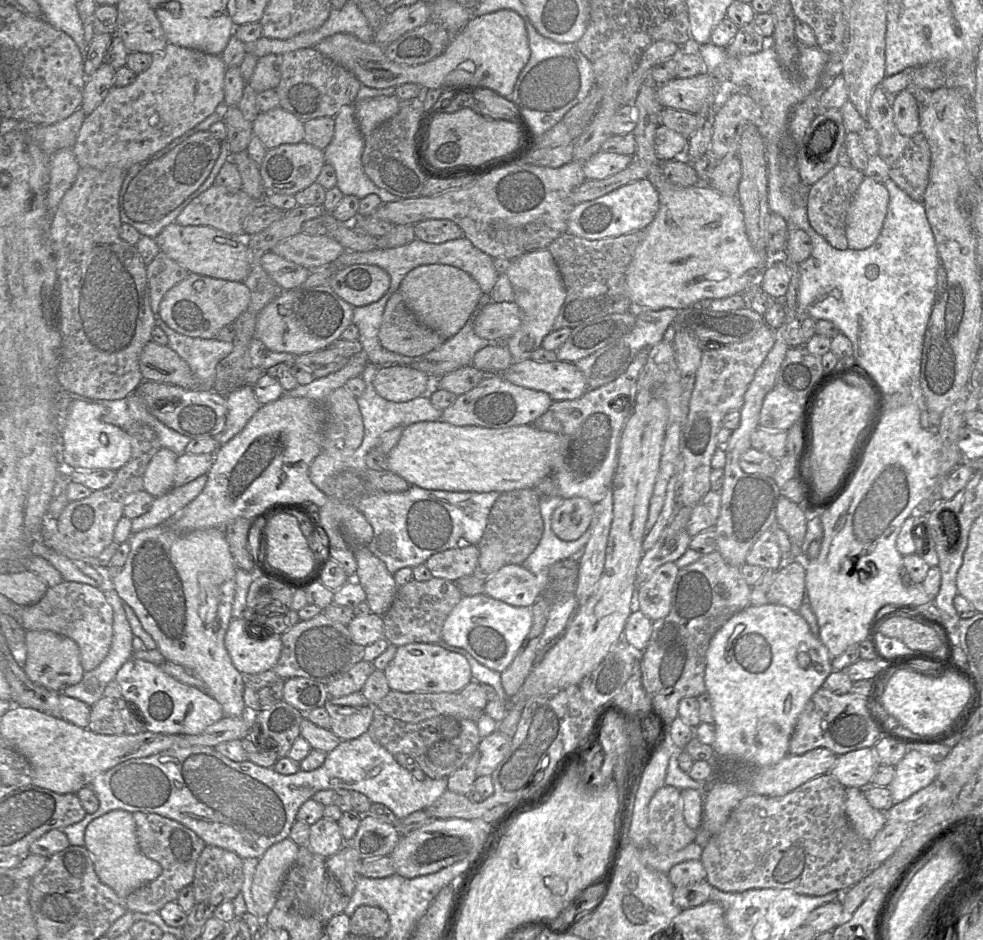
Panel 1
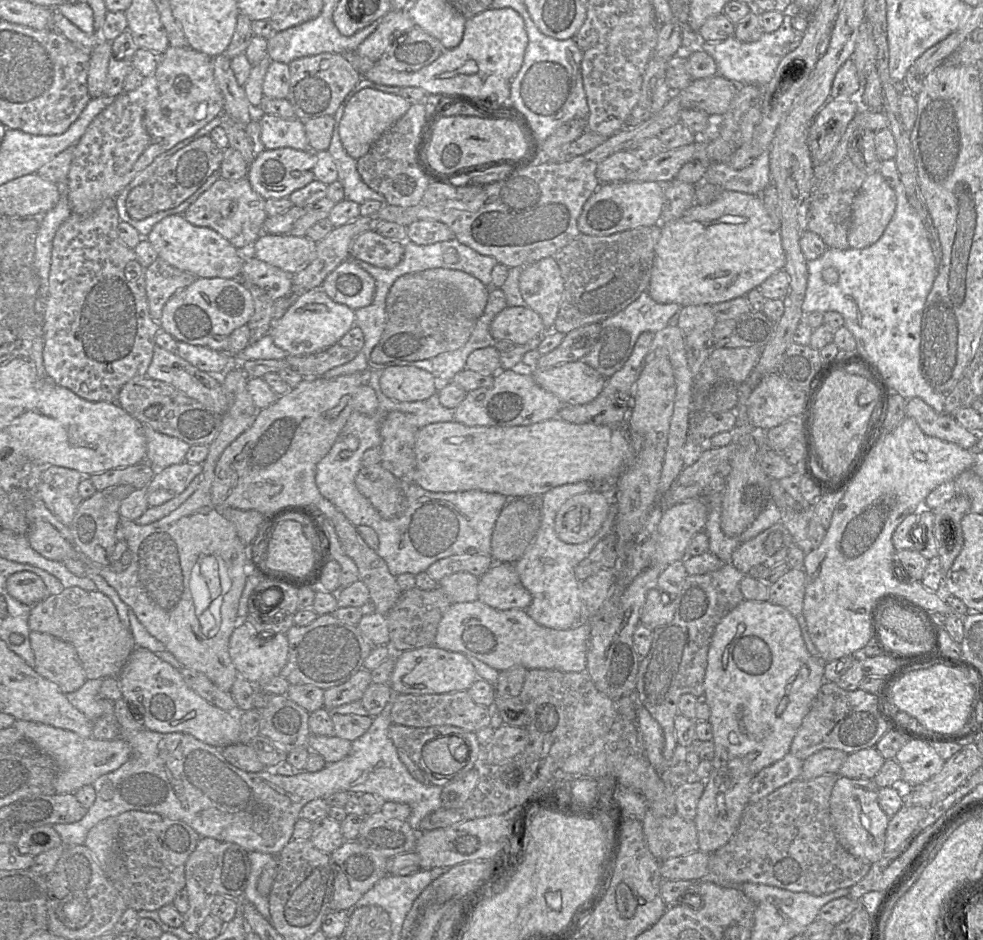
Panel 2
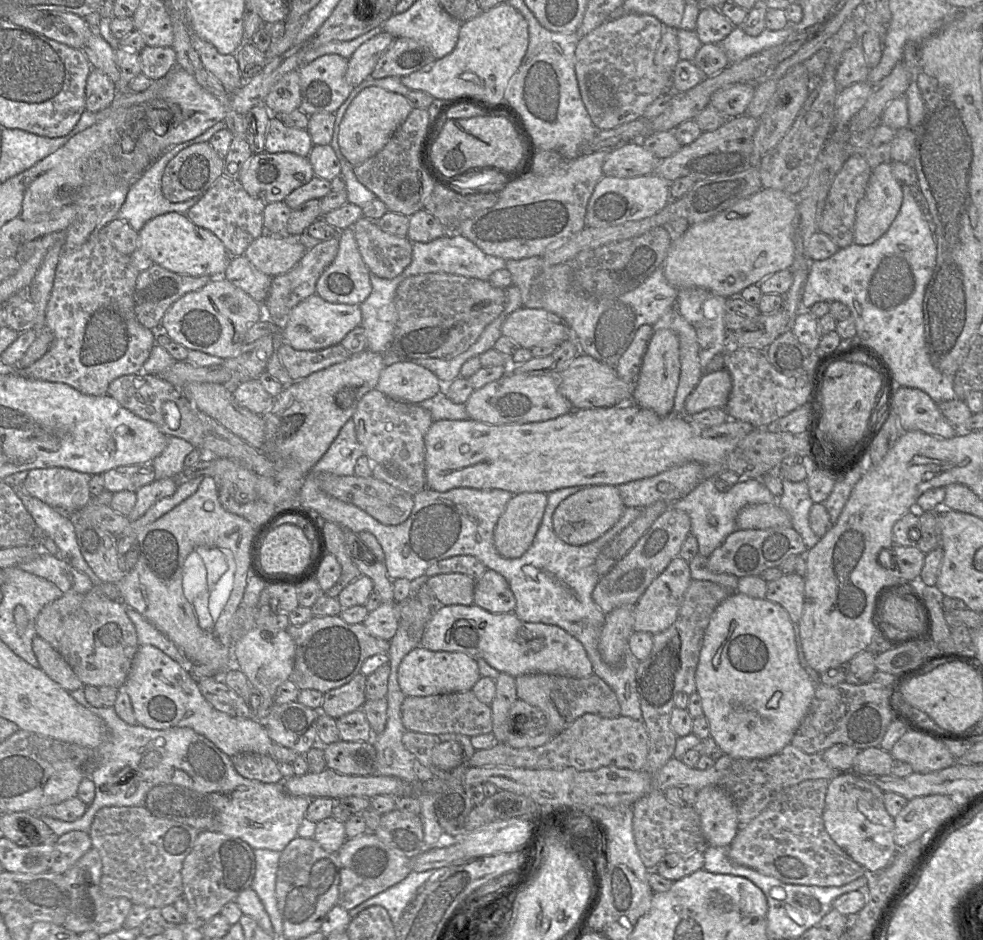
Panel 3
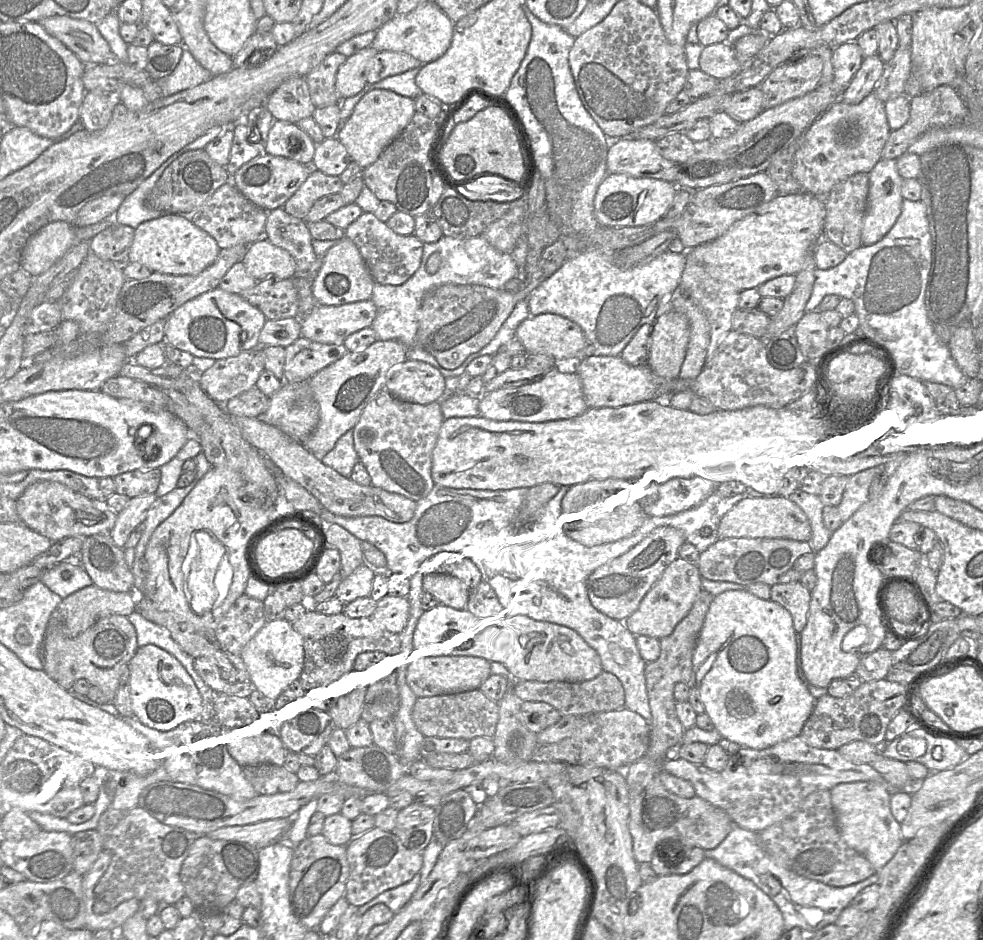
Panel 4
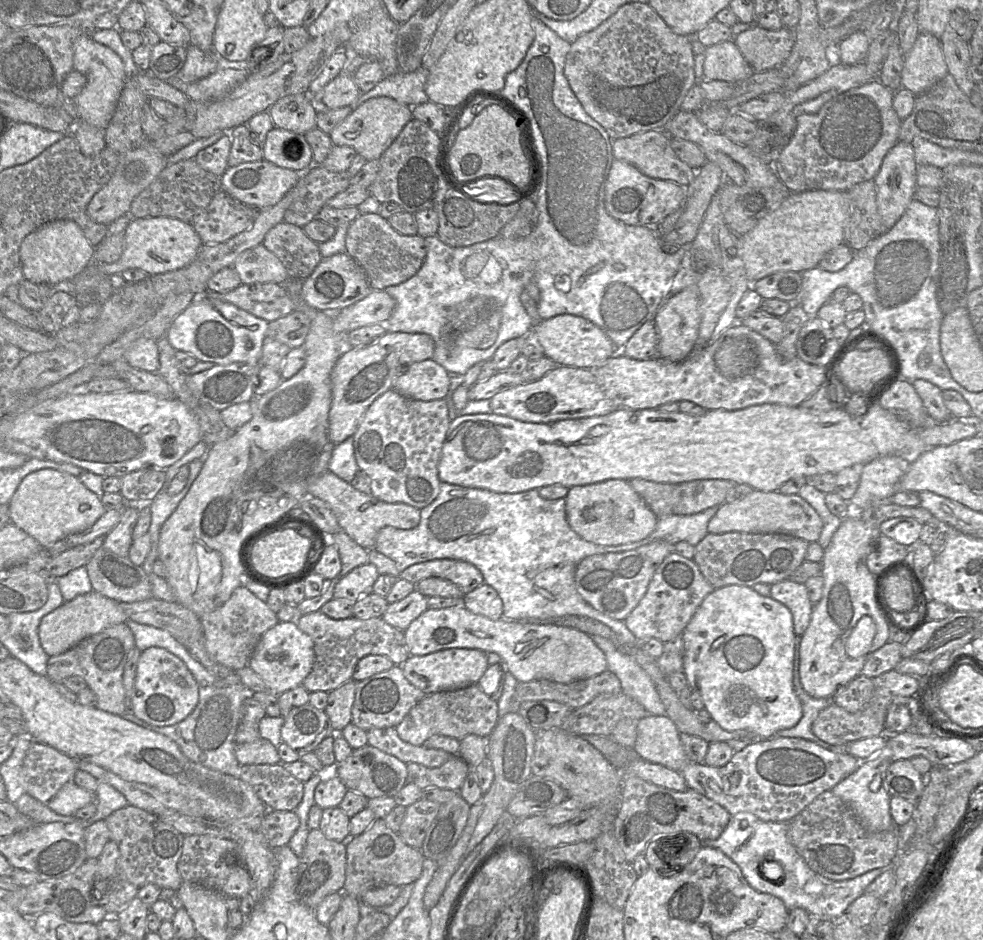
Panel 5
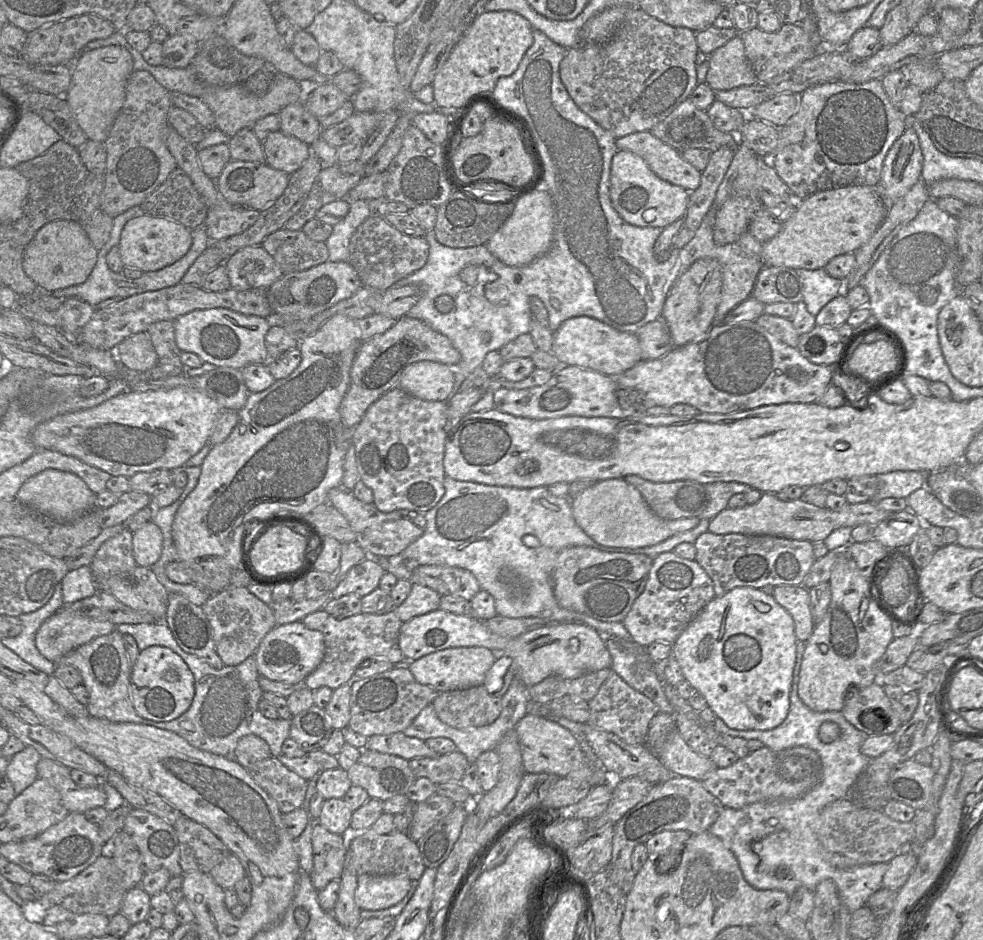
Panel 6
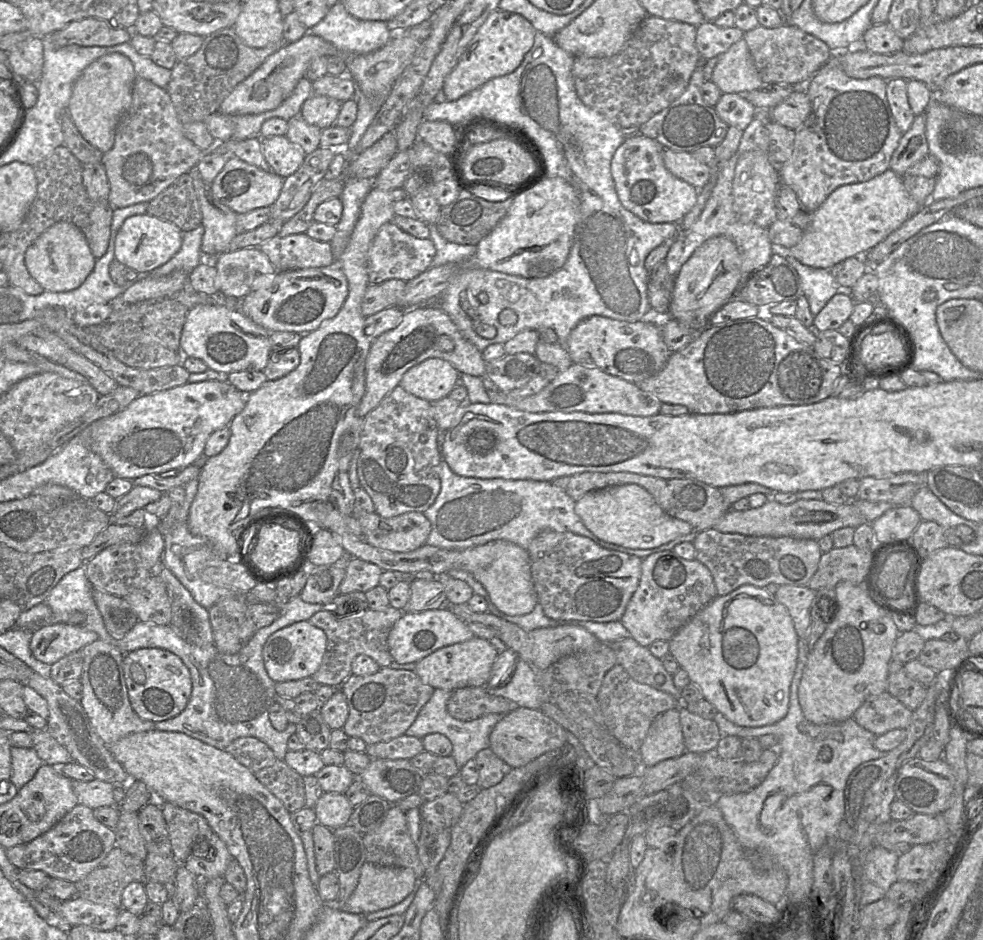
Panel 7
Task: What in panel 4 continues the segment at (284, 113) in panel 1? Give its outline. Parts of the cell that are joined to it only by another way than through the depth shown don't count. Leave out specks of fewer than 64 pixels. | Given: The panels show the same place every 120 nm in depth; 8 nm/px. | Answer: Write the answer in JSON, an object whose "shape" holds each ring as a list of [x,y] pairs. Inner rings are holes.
{"shape":[[[274,120],[264,145],[264,153],[301,164],[312,164],[316,144],[297,123]]]}

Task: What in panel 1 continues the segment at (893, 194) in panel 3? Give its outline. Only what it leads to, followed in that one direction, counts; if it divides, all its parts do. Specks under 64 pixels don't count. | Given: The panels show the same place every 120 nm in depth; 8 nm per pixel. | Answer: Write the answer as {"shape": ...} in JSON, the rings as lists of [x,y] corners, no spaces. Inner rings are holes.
{"shape":[[[864,177],[846,214],[848,248],[863,250],[874,243],[881,232],[888,204],[889,193],[884,183]]]}

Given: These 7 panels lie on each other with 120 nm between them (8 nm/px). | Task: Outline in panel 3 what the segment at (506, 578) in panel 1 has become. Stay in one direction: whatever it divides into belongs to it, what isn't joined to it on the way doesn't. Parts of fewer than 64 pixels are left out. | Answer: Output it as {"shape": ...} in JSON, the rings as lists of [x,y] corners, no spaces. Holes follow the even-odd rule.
{"shape":[[[486,569],[475,582],[474,604],[490,613],[514,613],[516,599],[507,580],[496,571]]]}

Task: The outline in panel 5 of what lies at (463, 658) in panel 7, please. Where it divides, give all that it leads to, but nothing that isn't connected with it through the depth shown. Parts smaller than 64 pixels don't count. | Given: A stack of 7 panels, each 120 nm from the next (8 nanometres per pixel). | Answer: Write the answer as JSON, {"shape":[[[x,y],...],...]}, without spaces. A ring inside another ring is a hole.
{"shape":[[[450,648],[427,655],[410,655],[401,667],[406,679],[428,695],[475,685],[479,682],[488,666],[486,652],[476,649]]]}

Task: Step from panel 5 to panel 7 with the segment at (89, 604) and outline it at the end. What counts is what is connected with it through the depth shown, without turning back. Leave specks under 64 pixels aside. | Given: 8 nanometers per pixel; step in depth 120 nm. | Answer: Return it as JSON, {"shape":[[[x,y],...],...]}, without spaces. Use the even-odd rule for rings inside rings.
{"shape":[[[59,622],[34,629],[30,642],[30,649],[37,660],[52,665],[61,658],[81,650],[86,645],[98,639],[99,636],[96,632],[89,630],[82,625]]]}

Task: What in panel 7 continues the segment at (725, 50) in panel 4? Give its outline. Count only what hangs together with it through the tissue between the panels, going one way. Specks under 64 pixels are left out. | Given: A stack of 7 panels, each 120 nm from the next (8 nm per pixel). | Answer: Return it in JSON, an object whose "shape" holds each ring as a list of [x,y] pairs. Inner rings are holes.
{"shape":[[[744,39],[717,58],[711,81],[722,93],[745,93],[765,85]]]}

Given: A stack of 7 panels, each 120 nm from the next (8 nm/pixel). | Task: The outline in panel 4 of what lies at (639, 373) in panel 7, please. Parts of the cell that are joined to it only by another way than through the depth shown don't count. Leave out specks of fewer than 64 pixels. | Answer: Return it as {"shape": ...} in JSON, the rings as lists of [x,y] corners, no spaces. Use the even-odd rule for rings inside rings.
{"shape":[[[531,315],[516,329],[515,337],[529,353],[542,353],[556,361],[584,357],[588,343],[581,327],[561,315]]]}

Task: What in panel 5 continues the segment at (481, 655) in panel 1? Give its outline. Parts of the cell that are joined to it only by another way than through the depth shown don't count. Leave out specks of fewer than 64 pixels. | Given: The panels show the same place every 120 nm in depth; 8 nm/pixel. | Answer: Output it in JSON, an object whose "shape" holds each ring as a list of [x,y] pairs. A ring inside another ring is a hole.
{"shape":[[[464,605],[442,609],[427,609],[404,631],[410,655],[421,656],[450,648],[476,649],[496,653],[506,670],[520,682],[549,680],[572,683],[591,678],[607,670],[605,654],[592,637],[577,629],[553,622],[492,620],[474,614]]]}

